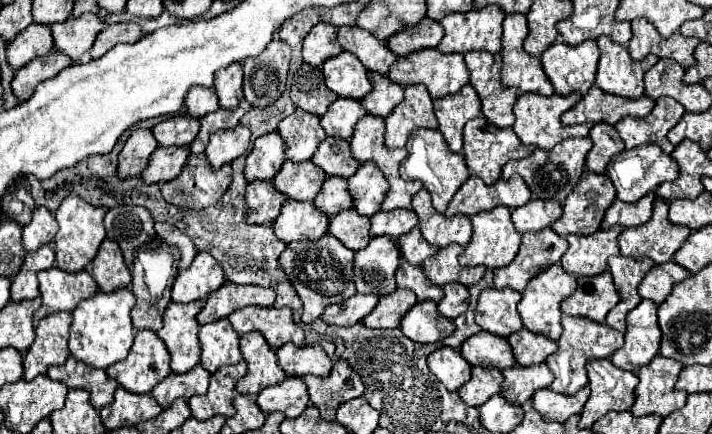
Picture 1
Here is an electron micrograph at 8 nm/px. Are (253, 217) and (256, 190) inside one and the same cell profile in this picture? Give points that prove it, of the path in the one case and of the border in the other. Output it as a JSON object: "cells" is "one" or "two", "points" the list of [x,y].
{"cells":"one","points":[[266,206]]}

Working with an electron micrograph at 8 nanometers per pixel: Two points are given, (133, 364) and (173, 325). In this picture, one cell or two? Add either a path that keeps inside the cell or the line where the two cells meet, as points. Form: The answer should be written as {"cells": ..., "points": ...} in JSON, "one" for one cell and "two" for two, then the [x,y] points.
{"cells":"two","points":[[156,332],[156,335],[162,339],[166,349],[168,349],[173,372]]}

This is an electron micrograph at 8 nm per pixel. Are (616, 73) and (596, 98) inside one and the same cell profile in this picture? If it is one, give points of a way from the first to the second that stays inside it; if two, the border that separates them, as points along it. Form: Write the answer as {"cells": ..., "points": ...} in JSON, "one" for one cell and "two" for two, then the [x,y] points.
{"cells":"two","points":[[595,86],[598,86],[606,93],[628,99],[639,99],[644,96]]}

